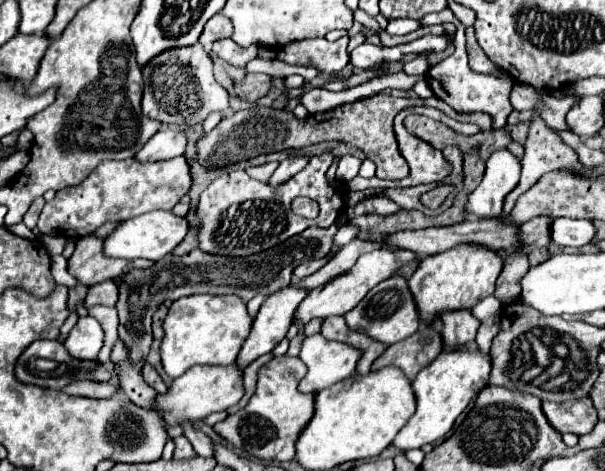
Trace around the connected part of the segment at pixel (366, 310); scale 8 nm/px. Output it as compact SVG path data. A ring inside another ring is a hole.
M394 275L386 281L382 281L380 285L376 285L372 291L368 291L368 295L350 311L344 315L346 323L350 325L350 329L354 331L364 331L366 335L380 339L388 345L402 341L406 337L410 337L412 333L416 333L416 329L420 327L420 315L416 311L416 303L414 297L410 293L408 287L408 279L404 275Z

